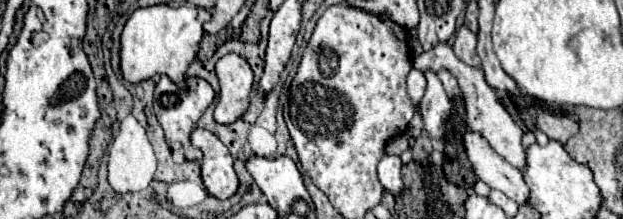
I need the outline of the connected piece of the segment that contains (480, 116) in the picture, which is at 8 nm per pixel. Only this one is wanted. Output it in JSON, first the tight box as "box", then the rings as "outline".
{"box":[413,43,525,169],"outline":[[[443,43],[443,45],[437,45],[435,49],[431,51],[425,51],[423,55],[419,55],[417,59],[413,59],[413,67],[419,69],[419,71],[425,71],[425,69],[433,69],[433,71],[439,71],[439,69],[449,69],[455,79],[459,81],[459,89],[463,93],[463,101],[465,101],[465,109],[467,109],[467,125],[473,129],[473,131],[479,131],[489,143],[491,147],[503,155],[507,161],[511,161],[511,165],[519,167],[519,169],[525,169],[525,149],[521,147],[521,135],[523,135],[523,129],[515,123],[515,119],[507,113],[507,109],[501,105],[499,97],[495,95],[495,89],[487,85],[485,81],[485,75],[483,75],[483,69],[479,67],[469,67],[465,63],[461,63],[453,49]]]}

